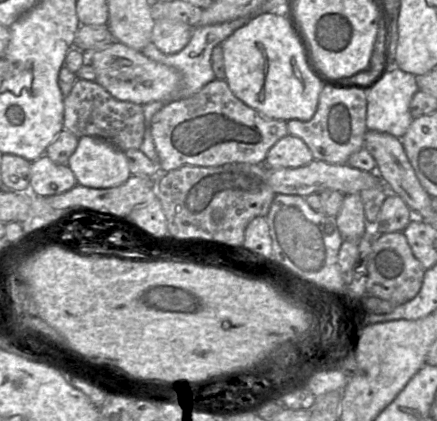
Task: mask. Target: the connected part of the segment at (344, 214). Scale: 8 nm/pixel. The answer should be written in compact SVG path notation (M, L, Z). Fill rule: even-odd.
M360 194L345 195L340 211L334 219L343 239L359 240L366 229L364 208Z

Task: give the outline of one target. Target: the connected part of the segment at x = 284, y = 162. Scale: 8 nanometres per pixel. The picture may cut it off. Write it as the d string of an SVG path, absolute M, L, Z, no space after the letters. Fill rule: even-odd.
M287 134L269 149L265 165L268 168L297 168L309 164L313 159L302 139Z

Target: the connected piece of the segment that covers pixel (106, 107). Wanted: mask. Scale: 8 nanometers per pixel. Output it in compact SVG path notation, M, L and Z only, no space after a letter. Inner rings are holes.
M77 78L67 96L64 97L64 129L77 138L92 136L109 141L122 151L139 149L145 133L142 105L120 101L112 97L96 81Z

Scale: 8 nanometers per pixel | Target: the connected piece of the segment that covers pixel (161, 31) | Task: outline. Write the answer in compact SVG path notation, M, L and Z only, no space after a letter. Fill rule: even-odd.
M169 19L155 20L151 42L165 54L175 54L182 50L189 42L192 27Z

